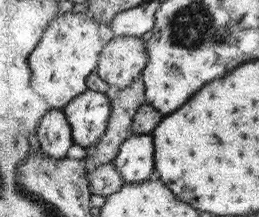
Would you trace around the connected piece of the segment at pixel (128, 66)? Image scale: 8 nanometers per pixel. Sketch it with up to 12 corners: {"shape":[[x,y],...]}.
{"shape":[[116,36],[99,74],[117,89],[151,62],[142,36]]}

